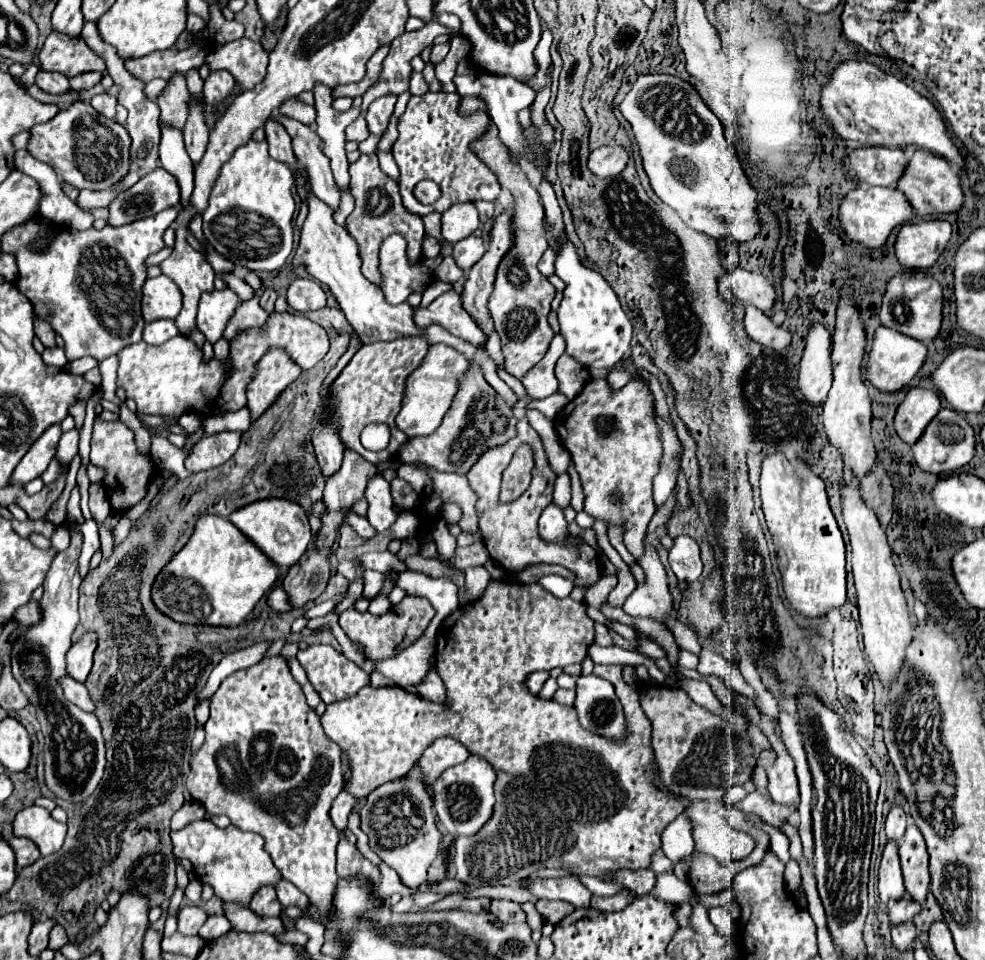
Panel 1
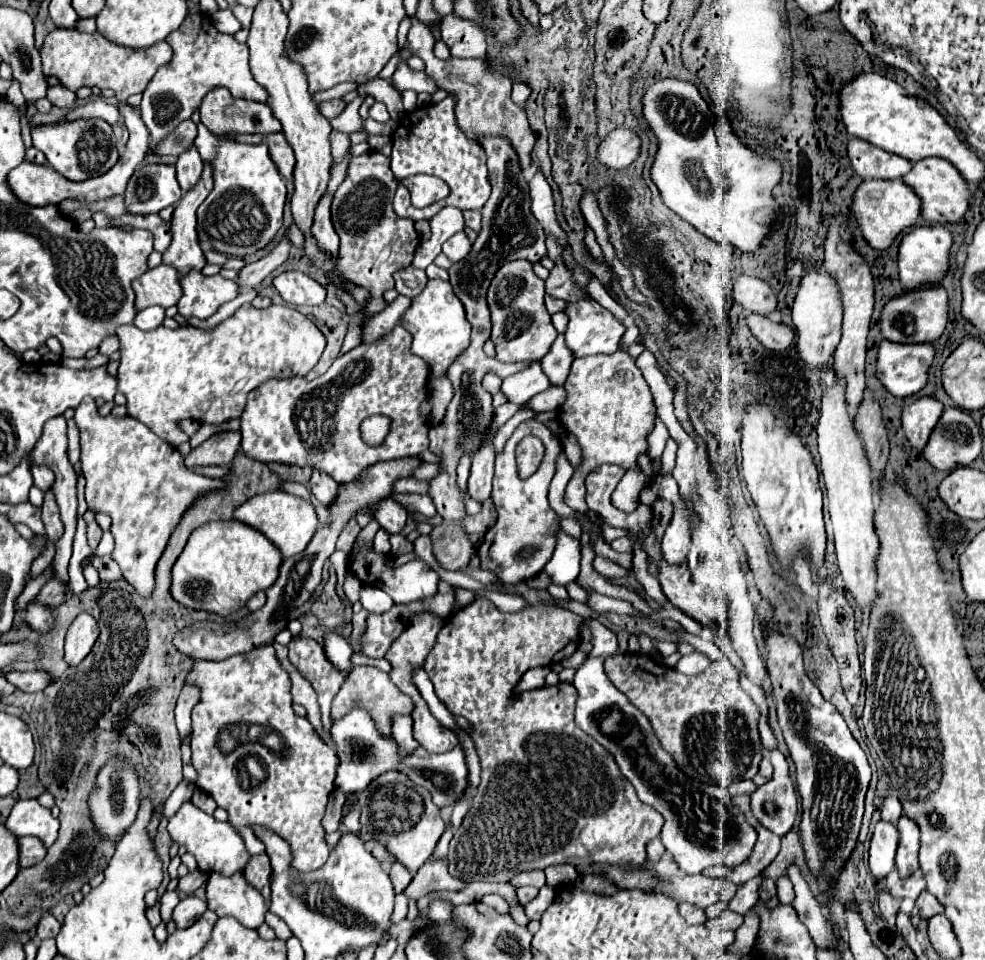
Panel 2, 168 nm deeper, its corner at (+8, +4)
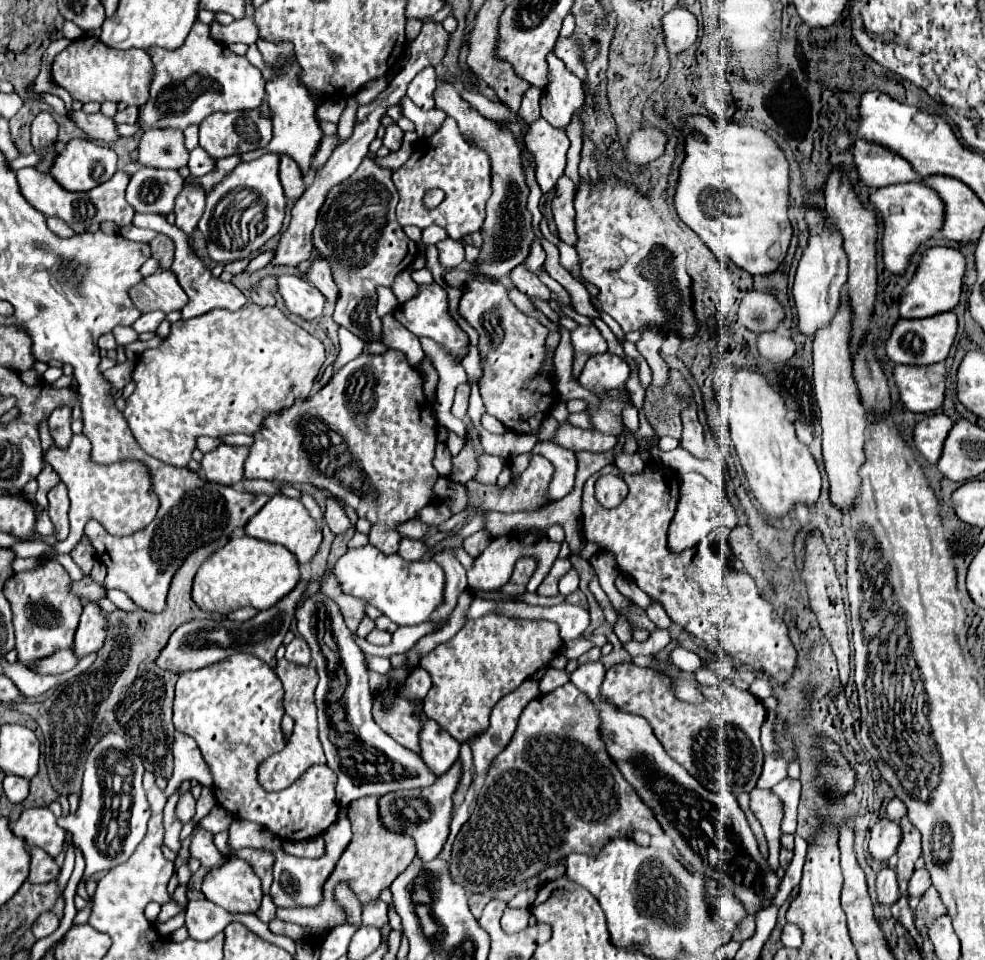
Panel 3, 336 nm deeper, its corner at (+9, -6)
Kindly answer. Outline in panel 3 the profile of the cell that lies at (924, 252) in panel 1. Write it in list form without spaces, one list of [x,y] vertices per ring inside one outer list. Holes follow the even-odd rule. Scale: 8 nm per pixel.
[[[933,245],[925,249],[913,279],[901,293],[899,299],[901,317],[915,319],[915,317],[931,317],[935,313],[951,311],[959,303],[963,275],[965,275],[965,257],[961,255],[959,249],[943,247],[943,245]]]

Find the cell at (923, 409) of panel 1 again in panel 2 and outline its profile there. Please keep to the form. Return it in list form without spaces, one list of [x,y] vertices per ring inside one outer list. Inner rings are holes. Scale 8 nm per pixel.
[[[920,397],[912,405],[904,407],[902,429],[908,437],[908,441],[916,449],[922,451],[926,447],[932,427],[936,427],[942,411],[944,411],[944,405],[934,397]]]

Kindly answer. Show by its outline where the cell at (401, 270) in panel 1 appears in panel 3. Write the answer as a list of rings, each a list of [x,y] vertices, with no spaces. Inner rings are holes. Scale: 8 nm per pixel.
[[[379,289],[377,315],[379,315],[379,317],[383,317],[383,315],[387,315],[387,313],[395,311],[395,307],[397,307],[397,299],[395,299],[393,291],[391,291],[391,289]]]

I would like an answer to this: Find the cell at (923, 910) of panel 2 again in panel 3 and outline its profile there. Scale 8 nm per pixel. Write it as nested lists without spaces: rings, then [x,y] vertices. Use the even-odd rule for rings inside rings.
[[[929,887],[929,891],[921,897],[921,901],[917,903],[917,907],[913,911],[917,917],[935,921],[941,915],[945,915],[945,905],[939,901],[939,893],[935,891],[935,887]]]

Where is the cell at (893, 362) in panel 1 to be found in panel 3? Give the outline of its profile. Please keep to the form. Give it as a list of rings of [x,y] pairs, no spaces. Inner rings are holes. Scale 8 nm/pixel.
[[[895,365],[893,381],[903,405],[913,413],[931,413],[943,403],[945,365]]]

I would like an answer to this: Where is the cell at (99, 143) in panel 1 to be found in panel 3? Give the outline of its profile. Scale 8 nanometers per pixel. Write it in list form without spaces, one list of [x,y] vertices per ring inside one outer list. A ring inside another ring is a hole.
[[[71,139],[55,157],[49,173],[67,191],[89,191],[117,171],[117,153],[89,139]]]

